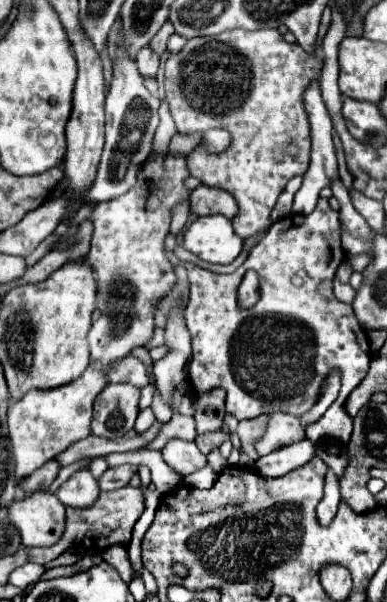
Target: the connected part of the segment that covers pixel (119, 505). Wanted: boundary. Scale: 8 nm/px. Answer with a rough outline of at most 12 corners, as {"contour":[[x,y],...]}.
{"contour":[[141,489],[103,491],[89,509],[67,507],[61,539],[31,547],[49,563],[67,549],[127,545],[143,513]]}

